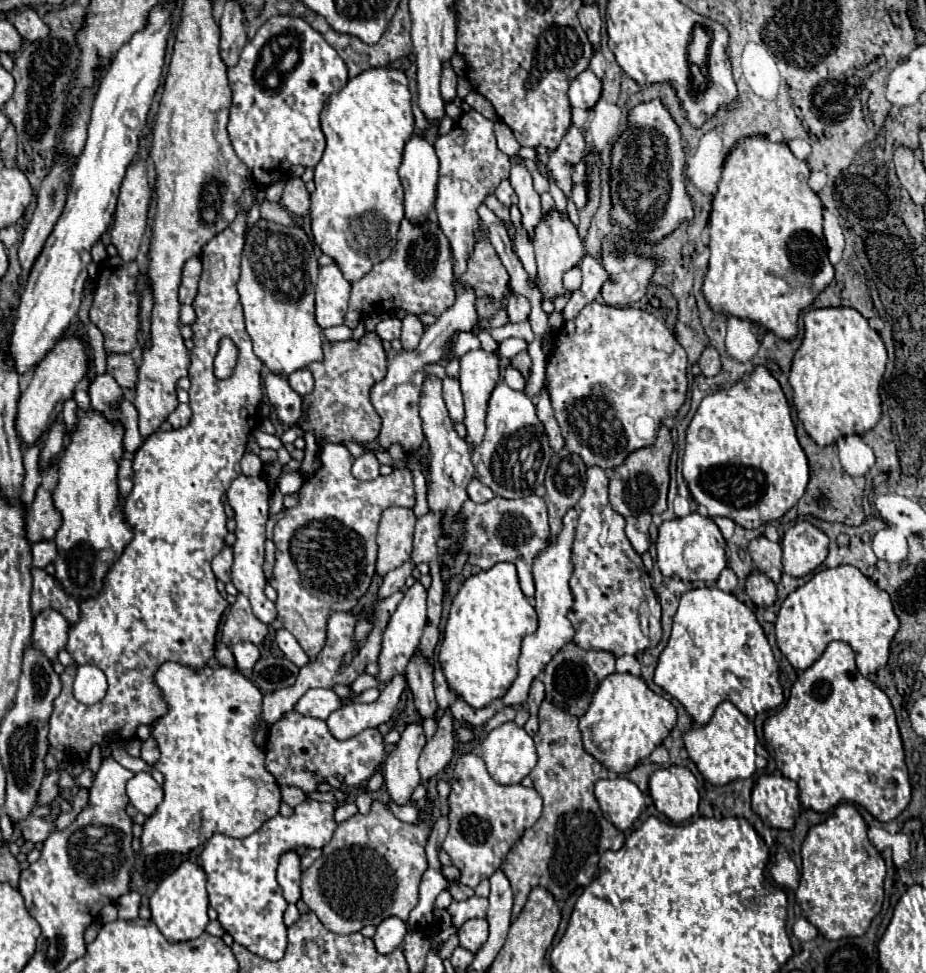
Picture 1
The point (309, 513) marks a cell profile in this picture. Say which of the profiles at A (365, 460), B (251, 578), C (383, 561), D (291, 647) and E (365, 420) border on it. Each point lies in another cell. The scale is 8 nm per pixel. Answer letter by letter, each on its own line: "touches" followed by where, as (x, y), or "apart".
A: touches (358, 478)
B: touches (276, 610)
C: touches (377, 529)
D: touches (296, 640)
E: touches (331, 442)

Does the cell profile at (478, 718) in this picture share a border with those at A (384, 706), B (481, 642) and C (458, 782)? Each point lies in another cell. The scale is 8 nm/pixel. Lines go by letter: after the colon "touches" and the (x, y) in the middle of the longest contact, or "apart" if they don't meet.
A: apart
B: touches (474, 706)
C: apart

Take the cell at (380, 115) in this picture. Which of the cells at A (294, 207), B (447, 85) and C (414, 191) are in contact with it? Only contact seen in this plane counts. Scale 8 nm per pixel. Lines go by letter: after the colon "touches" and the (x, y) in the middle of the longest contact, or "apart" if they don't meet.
A: touches (310, 203)
B: apart
C: touches (399, 175)

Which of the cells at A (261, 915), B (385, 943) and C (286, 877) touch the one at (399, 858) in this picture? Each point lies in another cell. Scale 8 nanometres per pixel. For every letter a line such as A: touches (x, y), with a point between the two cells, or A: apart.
A: touches (332, 836)
B: touches (392, 916)
C: touches (299, 884)

